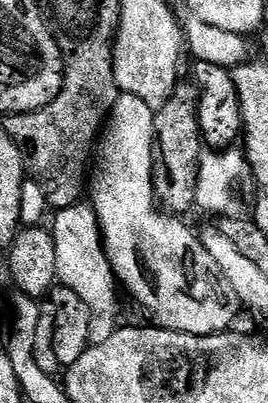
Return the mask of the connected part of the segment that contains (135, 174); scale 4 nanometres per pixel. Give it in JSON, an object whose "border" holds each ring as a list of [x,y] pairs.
{"border":[[[125,94],[119,95],[116,106],[110,112],[110,118],[106,121],[96,145],[96,159],[93,161],[92,175],[88,180],[88,200],[98,219],[98,231],[102,234],[102,244],[106,247],[106,257],[110,259],[110,265],[119,285],[124,286],[125,291],[127,288],[158,319],[155,320],[157,327],[166,328],[170,332],[176,332],[183,336],[211,336],[217,332],[227,331],[233,325],[230,323],[237,318],[238,311],[240,312],[238,295],[236,290],[232,290],[232,286],[228,286],[224,274],[220,274],[216,262],[208,254],[208,250],[204,250],[202,241],[196,235],[196,232],[193,232],[185,224],[187,221],[173,214],[167,214],[154,198],[154,187],[152,186],[152,170],[154,169],[154,114],[155,109],[150,108],[148,102],[144,102],[141,98]]]}

